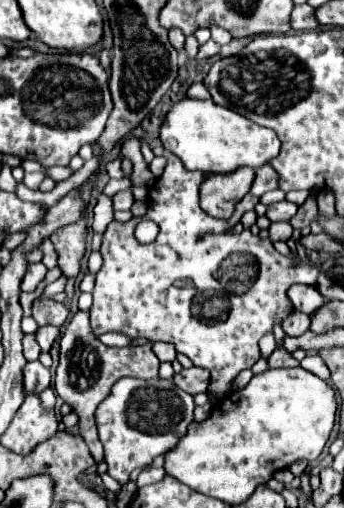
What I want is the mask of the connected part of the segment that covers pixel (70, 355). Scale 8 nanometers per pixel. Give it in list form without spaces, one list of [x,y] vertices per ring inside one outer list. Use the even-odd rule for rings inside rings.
[[[78,311],[72,321],[68,323],[62,339],[60,339],[60,363],[56,369],[54,379],[54,391],[56,395],[72,407],[72,411],[78,415],[78,427],[80,436],[87,444],[96,463],[104,461],[104,449],[98,439],[96,423],[94,423],[94,411],[96,407],[108,397],[108,391],[112,385],[122,377],[134,377],[134,379],[154,379],[158,375],[158,357],[152,353],[152,343],[146,343],[142,347],[106,347],[100,343],[88,323],[88,313]]]

